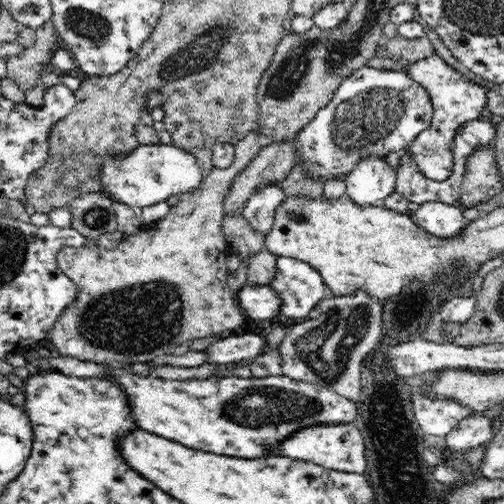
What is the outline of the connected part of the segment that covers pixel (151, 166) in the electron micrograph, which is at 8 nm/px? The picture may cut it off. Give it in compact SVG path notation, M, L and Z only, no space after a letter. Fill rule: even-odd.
M152 144L139 145L134 152L128 152L123 159L108 159L103 166L103 184L101 193L108 193L110 199L117 199L119 202L127 204L135 209L144 206L153 205L159 202L167 201L170 196L187 195L190 192L196 192L204 180L204 172L196 157L184 149L174 147L173 145Z

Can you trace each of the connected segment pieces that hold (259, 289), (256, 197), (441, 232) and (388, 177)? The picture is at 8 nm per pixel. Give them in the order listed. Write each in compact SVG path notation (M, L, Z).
M246 284L236 292L236 298L248 321L266 320L280 312L280 297L269 285Z
M280 183L260 186L245 202L243 216L248 220L249 227L256 234L266 236L270 228L273 228L272 224L274 224L279 204L286 198Z
M428 201L421 204L416 212L409 213L409 215L411 220L420 226L420 229L437 237L452 237L467 226L463 218L463 211L463 208L457 204Z
M364 159L356 164L354 170L348 174L346 181L346 193L352 202L358 203L361 208L382 206L384 198L395 192L397 172L388 166L385 159Z

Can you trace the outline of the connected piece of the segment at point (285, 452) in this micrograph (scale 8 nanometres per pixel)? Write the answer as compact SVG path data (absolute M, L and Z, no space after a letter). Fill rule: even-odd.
M320 424L320 428L304 428L304 432L296 432L280 452L272 452L272 456L290 456L294 460L308 460L324 468L340 472L364 472L366 468L366 446L363 434L352 424L336 424L334 428Z

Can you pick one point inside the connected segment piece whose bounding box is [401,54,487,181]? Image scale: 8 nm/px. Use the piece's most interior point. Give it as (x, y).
(456, 100)

